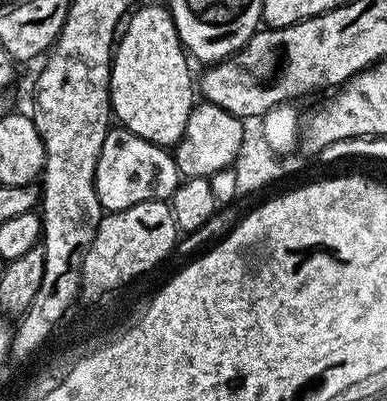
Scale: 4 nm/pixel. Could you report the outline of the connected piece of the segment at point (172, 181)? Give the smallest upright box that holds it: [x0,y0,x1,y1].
[95,130,181,212]

